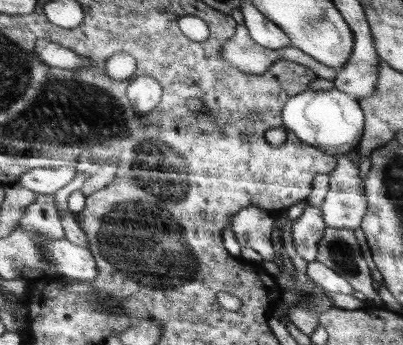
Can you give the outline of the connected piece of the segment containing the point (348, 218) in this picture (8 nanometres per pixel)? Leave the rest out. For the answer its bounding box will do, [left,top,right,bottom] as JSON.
[320,155,368,229]

